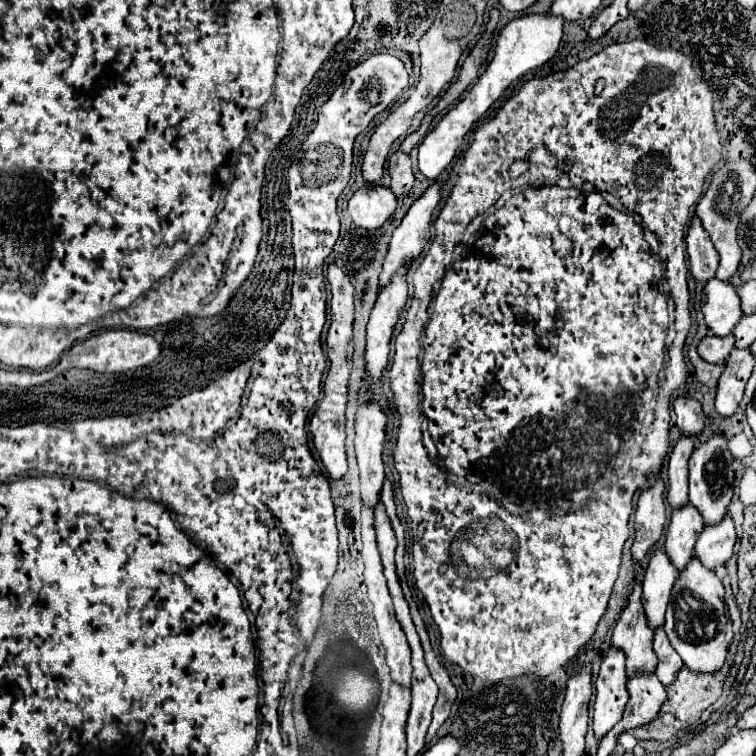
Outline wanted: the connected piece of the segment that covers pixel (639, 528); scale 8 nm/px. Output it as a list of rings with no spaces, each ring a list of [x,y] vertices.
[[[659,479],[649,487],[645,487],[639,495],[639,501],[635,507],[635,541],[631,547],[635,561],[641,561],[645,553],[663,535],[663,525],[665,525],[663,493],[665,493],[665,485]]]

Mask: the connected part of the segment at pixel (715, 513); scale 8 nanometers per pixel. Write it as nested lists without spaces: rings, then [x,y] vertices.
[[[711,435],[707,441],[699,443],[689,459],[689,503],[695,505],[705,523],[721,521],[721,517],[727,513],[727,505],[733,497],[733,455],[727,447],[725,435]]]

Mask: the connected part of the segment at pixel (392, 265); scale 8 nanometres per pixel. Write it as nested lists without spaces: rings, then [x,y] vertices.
[[[433,183],[419,199],[413,201],[401,225],[393,231],[391,245],[383,263],[383,271],[379,277],[379,285],[389,283],[389,275],[393,275],[405,259],[417,259],[429,241],[431,215],[441,199],[441,183]]]

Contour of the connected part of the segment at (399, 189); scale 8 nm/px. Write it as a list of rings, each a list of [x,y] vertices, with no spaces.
[[[395,151],[389,157],[389,167],[387,167],[389,175],[391,175],[391,189],[397,197],[405,195],[411,187],[413,187],[413,163],[411,163],[411,155],[403,153],[403,151]]]

